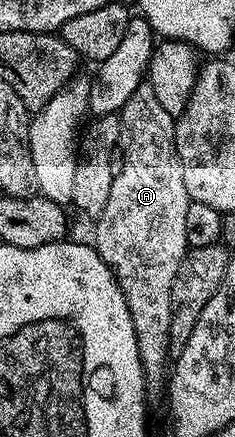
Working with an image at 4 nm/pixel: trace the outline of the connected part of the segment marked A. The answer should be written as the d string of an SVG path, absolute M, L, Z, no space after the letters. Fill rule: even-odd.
M142 81L138 88L131 93L131 97L127 97L127 105L123 105L123 109L119 113L121 117L121 141L119 144L120 154L123 156L120 167L116 168L113 176L113 184L111 185L111 193L107 193L107 205L103 209L103 213L96 220L97 223L97 243L95 250L99 253L102 264L109 268L110 276L115 280L117 290L123 293L125 298L125 307L131 309L131 325L133 326L133 341L139 349L139 361L143 372L143 391L146 396L162 394L163 388L167 383L167 364L171 359L171 348L169 345L169 330L171 329L171 285L175 285L175 273L179 273L179 265L185 260L186 251L190 250L187 241L187 205L191 202L187 189L183 185L183 169L181 162L177 156L177 146L175 145L175 116L167 113L167 109L163 109L163 105L159 105L159 101L155 98L155 89L151 89L151 85L147 81Z

